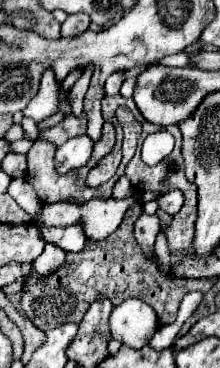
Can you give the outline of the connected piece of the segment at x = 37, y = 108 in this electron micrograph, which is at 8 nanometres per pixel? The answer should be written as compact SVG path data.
M48 68L42 74L38 94L30 100L30 104L22 112L24 112L24 116L28 116L32 120L42 122L44 118L48 118L48 116L58 112L60 98L62 98L62 82L56 80L54 70Z

